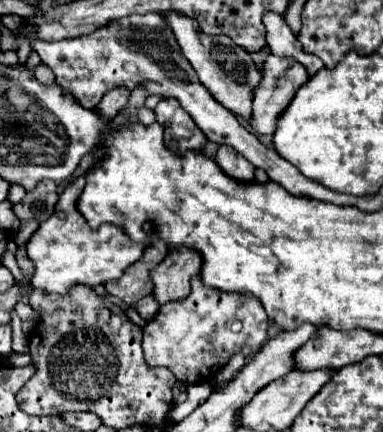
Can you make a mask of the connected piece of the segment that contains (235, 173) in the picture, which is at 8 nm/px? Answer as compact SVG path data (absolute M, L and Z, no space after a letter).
M219 146L217 150L217 164L219 168L237 182L253 182L255 166L247 162L239 152L231 150L229 146Z

